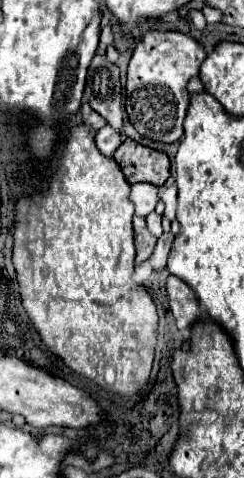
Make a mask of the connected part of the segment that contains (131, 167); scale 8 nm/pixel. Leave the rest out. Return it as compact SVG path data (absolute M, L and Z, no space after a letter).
M125 139L119 149L115 151L115 161L117 165L121 167L121 171L125 173L125 179L129 183L151 183L151 185L163 185L169 177L169 157L167 153L163 151L155 151L155 149L149 149L141 143L135 143L133 139Z

